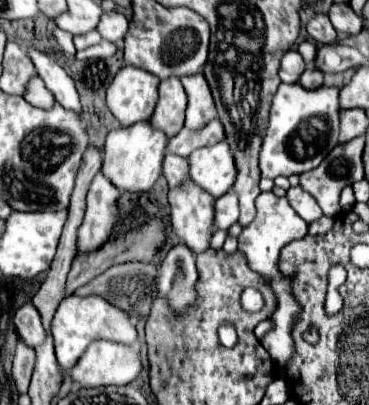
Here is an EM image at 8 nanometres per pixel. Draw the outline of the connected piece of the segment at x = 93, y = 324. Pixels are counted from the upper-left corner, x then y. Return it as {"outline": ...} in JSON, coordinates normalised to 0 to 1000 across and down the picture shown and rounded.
{"outline":[[[184,728],[141,793],[141,827],[146,827],[146,852],[152,852],[152,886],[163,911],[190,911],[206,901],[211,881],[233,867],[233,857],[249,842],[287,837],[287,842],[314,842],[331,852],[358,852],[369,842],[369,812],[358,788],[331,773],[325,763],[309,763],[287,738],[266,728],[238,728],[238,733],[211,733],[211,728]]]}

